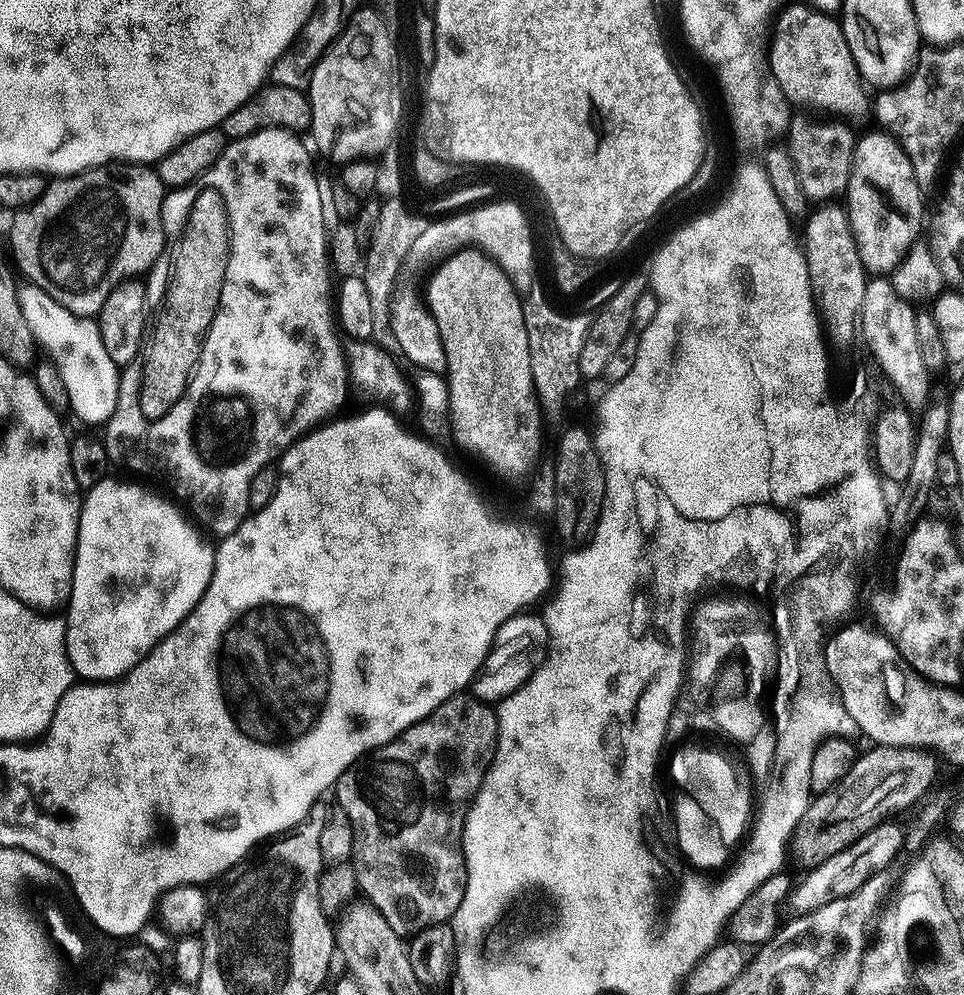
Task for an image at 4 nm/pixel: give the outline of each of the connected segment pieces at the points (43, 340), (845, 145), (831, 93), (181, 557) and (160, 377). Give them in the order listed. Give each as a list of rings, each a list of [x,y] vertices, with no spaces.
[[[35,286],[19,289],[22,314],[30,326],[33,341],[45,348],[47,359],[58,370],[62,386],[66,386],[67,407],[84,424],[103,426],[114,414],[118,402],[118,382],[121,369],[106,354],[102,343],[100,325],[91,316],[79,316],[62,306],[48,291]]]
[[[793,115],[787,131],[790,134],[788,153],[792,155],[794,170],[798,170],[798,182],[802,182],[805,197],[812,202],[832,202],[843,197],[848,190],[857,137],[840,120],[815,120],[812,116]]]
[[[807,3],[792,4],[780,17],[777,15],[776,29],[772,32],[772,45],[766,48],[766,59],[772,76],[778,82],[786,97],[793,105],[832,106],[844,112],[860,112],[864,108],[864,92],[860,71],[856,69],[850,48],[840,30],[839,19],[808,7]]]
[[[101,478],[93,488],[87,489],[82,496],[76,530],[76,553],[72,558],[72,589],[68,592],[66,601],[68,616],[63,617],[64,653],[68,657],[68,665],[73,673],[84,682],[118,680],[134,666],[138,666],[138,662],[142,662],[142,658],[146,658],[146,654],[150,654],[154,650],[157,642],[170,635],[194,610],[194,606],[200,601],[210,582],[216,561],[213,545],[211,543],[208,545],[200,537],[201,529],[171,499],[168,499],[169,501],[163,500],[158,493],[147,492],[140,484],[127,484],[124,480],[108,479]]]
[[[211,186],[201,187],[194,198],[194,206],[190,206],[183,233],[175,241],[172,277],[164,292],[164,309],[160,312],[156,333],[153,336],[151,333],[150,343],[142,356],[140,413],[149,422],[165,416],[188,389],[192,371],[196,369],[204,345],[204,336],[210,330],[220,305],[229,243],[228,215],[222,194],[218,194]]]

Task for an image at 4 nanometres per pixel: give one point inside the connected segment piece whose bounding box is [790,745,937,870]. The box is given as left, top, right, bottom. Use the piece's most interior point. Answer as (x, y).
(887, 779)

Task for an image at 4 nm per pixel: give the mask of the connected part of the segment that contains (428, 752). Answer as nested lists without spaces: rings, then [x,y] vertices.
[[[457,694],[452,696],[442,706],[438,706],[426,718],[414,722],[402,734],[398,734],[390,742],[386,742],[380,748],[373,748],[367,756],[356,761],[344,771],[334,785],[339,811],[350,818],[350,826],[354,830],[354,846],[352,847],[352,869],[356,871],[356,886],[362,893],[367,903],[373,904],[382,916],[390,924],[390,930],[394,930],[401,938],[411,937],[421,932],[423,928],[429,928],[431,924],[447,925],[452,919],[454,910],[458,910],[458,902],[462,902],[462,894],[466,887],[466,872],[464,866],[464,820],[468,816],[468,807],[478,794],[482,782],[486,778],[489,766],[496,753],[496,739],[498,738],[498,718],[496,709],[487,700],[480,700],[471,694]]]

